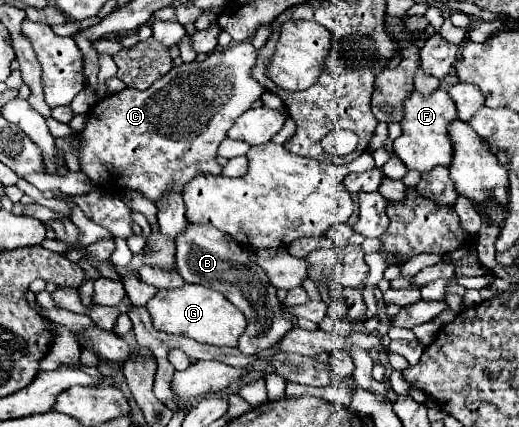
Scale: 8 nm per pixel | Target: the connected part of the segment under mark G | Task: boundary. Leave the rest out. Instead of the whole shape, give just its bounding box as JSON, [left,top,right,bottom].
[145,284,247,346]

